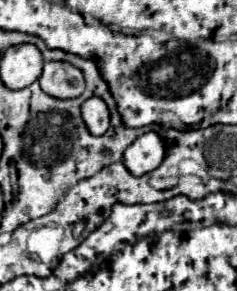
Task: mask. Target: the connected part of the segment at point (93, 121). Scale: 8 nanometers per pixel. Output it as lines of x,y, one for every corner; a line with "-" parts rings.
88,98
84,104
82,104
82,118
88,126
88,130
94,134
94,136
102,136
108,128
110,128
110,114
108,114
108,106
102,98

